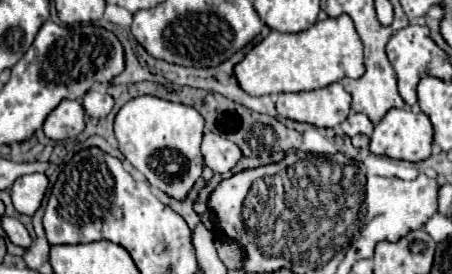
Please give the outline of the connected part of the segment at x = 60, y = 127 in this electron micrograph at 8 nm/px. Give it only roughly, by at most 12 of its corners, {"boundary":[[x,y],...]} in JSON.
{"boundary":[[62,100],[46,118],[50,140],[68,140],[86,126],[84,106]]}

